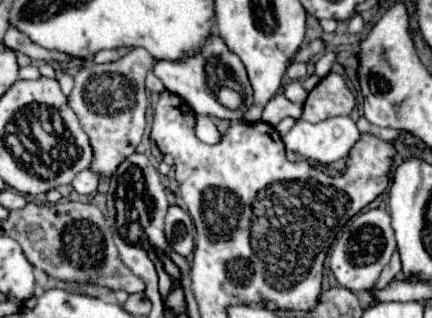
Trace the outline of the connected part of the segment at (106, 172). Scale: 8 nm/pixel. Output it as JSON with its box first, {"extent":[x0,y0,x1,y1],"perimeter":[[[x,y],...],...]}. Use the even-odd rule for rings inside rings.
{"extent":[69,48,155,178],"perimeter":[[[131,48],[117,62],[109,64],[85,64],[75,74],[75,86],[69,96],[69,106],[77,114],[83,132],[89,136],[93,150],[93,162],[89,170],[99,178],[111,178],[117,166],[131,156],[145,132],[147,90],[145,76],[153,68],[155,58],[145,48]]]}

